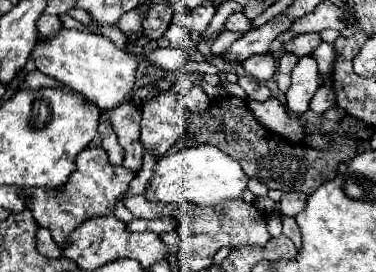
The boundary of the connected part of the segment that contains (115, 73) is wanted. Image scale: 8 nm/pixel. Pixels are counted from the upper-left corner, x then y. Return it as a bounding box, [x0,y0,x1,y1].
[32,29,138,109]

